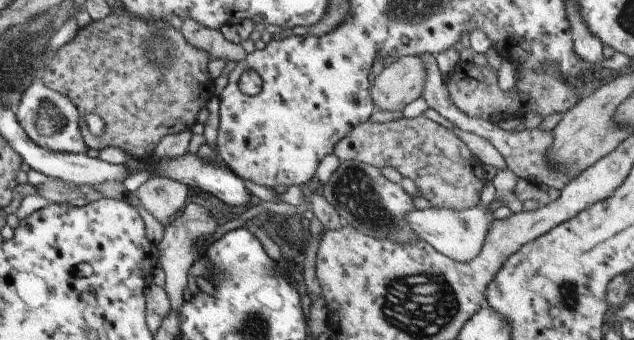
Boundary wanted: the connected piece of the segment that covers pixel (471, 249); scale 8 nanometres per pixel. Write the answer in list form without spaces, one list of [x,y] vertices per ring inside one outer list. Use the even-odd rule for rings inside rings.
[[[487,181],[484,193],[481,196],[481,202],[474,208],[462,210],[437,209],[436,207],[426,208],[425,210],[416,209],[406,216],[405,221],[416,232],[418,238],[422,238],[422,241],[431,244],[444,256],[456,262],[470,262],[480,254],[486,234],[490,232],[490,226],[494,224],[495,212],[490,211],[489,206],[495,200],[495,196],[495,186],[492,181]]]

